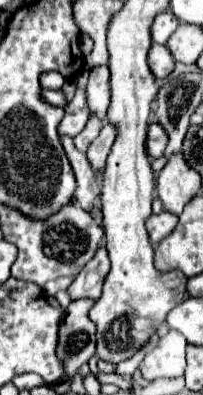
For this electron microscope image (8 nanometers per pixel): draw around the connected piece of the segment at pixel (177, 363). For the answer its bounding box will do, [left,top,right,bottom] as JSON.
[142,331,186,379]

